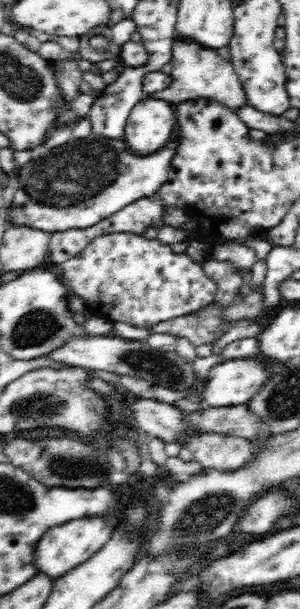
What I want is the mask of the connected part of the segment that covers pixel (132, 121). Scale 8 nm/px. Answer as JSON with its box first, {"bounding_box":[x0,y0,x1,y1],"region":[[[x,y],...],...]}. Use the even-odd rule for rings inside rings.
{"bounding_box":[122,95,175,156],"region":[[[147,95],[131,109],[122,138],[131,153],[147,156],[159,152],[175,130],[174,105]]]}

